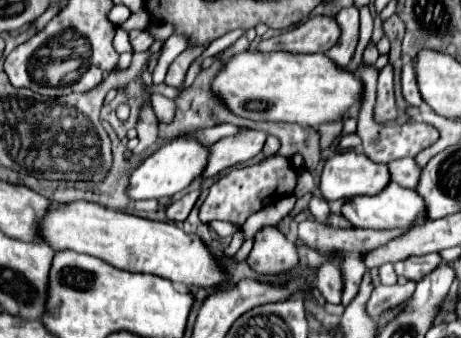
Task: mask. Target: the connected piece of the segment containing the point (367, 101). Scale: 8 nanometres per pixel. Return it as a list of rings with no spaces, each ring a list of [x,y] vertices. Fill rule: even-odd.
[[[360,65],[358,75],[360,75],[362,85],[364,85],[358,109],[358,135],[362,139],[364,153],[374,163],[390,163],[390,161],[402,159],[402,157],[416,157],[422,149],[426,149],[426,147],[430,147],[432,143],[438,141],[438,129],[432,127],[432,125],[428,125],[428,123],[408,121],[404,125],[388,125],[388,127],[382,127],[378,123],[374,123],[373,110],[376,103],[378,71],[374,67]]]

